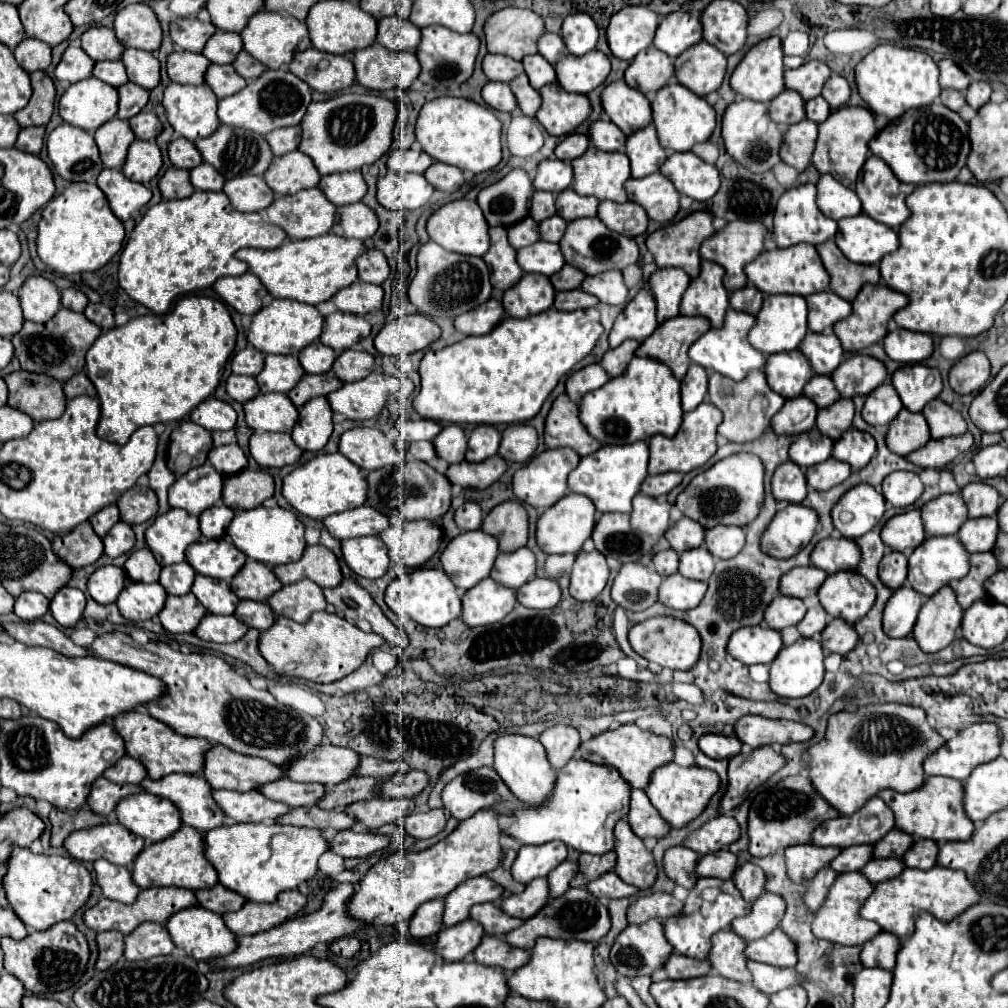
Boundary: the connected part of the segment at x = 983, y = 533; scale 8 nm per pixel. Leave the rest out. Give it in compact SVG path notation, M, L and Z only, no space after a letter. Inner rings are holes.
M974 518L966 520L956 536L968 552L990 552L996 544L998 532L1000 530L996 518Z

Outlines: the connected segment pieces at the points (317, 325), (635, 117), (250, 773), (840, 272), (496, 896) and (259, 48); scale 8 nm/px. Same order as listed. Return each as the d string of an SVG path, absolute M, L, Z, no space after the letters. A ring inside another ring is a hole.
M272 300L260 312L254 314L248 328L248 344L264 354L298 354L304 346L320 338L324 316L310 304L300 304L296 300Z
M624 80L608 84L602 94L602 108L606 116L628 136L652 122L652 108L648 98L634 88L628 88Z
M216 744L216 748L206 754L204 778L210 782L212 788L250 792L258 790L262 784L284 778L284 770L270 764L268 760L244 756Z
M826 240L824 244L816 246L824 268L830 274L830 290L842 296L844 300L854 300L860 288L870 282L878 284L880 282L880 270L878 266L868 266L868 264L854 264L850 262L834 244L834 240Z
M478 876L462 882L454 892L446 896L444 926L454 926L468 918L468 912L478 902L496 902L504 896L504 888L488 876Z
M260 10L254 16L250 16L250 20L248 20L246 28L240 32L240 36L242 36L244 50L258 62L266 64L266 68L280 68L280 66L284 66L284 62L288 64L296 52L312 46L310 38L308 38L308 28L304 22L300 22L288 14L278 14L278 12L270 12L270 10Z

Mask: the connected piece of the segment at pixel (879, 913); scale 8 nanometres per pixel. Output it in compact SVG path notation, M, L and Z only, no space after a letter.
M934 866L932 870L906 868L900 876L876 884L874 894L862 906L860 916L880 924L884 932L892 932L898 938L906 938L912 936L912 920L920 912L928 912L942 920L952 920L952 916L958 916L960 912L964 912L964 908L970 908L978 902L980 894L976 892L976 888L972 888L972 882L968 880L968 876L964 876L964 872L948 870L944 866Z

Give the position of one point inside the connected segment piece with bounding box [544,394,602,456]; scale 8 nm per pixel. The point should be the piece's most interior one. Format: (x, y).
(563, 427)

